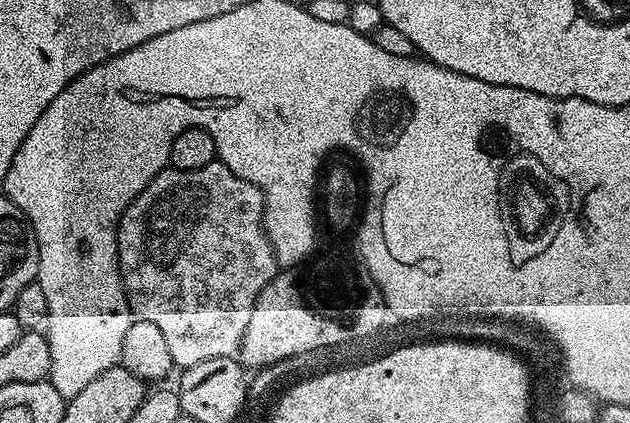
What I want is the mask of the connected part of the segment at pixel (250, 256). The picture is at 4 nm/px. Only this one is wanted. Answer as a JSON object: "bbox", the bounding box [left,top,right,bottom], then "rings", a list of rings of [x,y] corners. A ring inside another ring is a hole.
{"bbox":[119,161,277,368],"rings":[[[214,161],[205,164],[205,168],[196,170],[162,170],[149,185],[136,194],[133,204],[125,208],[119,215],[119,274],[123,278],[123,291],[127,294],[127,302],[135,318],[149,320],[149,324],[157,324],[165,341],[169,343],[169,356],[176,367],[186,368],[193,364],[201,364],[201,360],[217,360],[238,355],[239,345],[245,336],[245,328],[249,328],[249,316],[253,316],[253,308],[257,296],[273,280],[277,273],[275,249],[267,239],[267,229],[263,226],[263,193],[249,180],[241,180],[224,162]]]}

